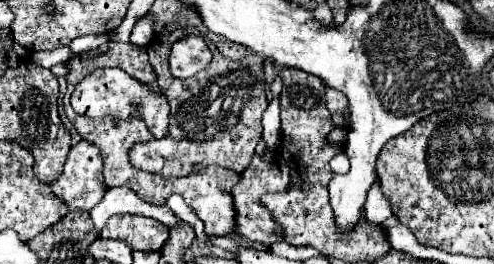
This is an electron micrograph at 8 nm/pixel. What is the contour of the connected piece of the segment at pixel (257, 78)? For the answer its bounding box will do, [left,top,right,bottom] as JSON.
[129,31,267,177]

